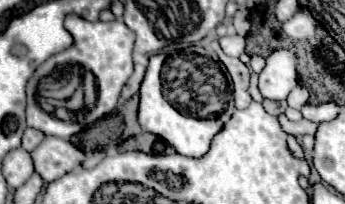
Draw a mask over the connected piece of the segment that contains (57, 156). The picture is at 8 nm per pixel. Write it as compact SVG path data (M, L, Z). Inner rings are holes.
M46 136L42 144L32 152L36 172L44 182L52 182L86 160L86 152L68 140Z

